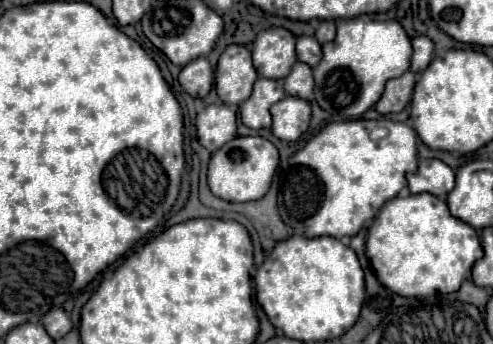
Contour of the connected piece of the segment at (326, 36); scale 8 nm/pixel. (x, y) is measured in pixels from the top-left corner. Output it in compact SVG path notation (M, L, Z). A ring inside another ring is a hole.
M324 20L320 22L320 26L316 28L316 40L320 44L326 44L326 42L332 42L334 40L334 34L336 34L336 26L332 20Z

